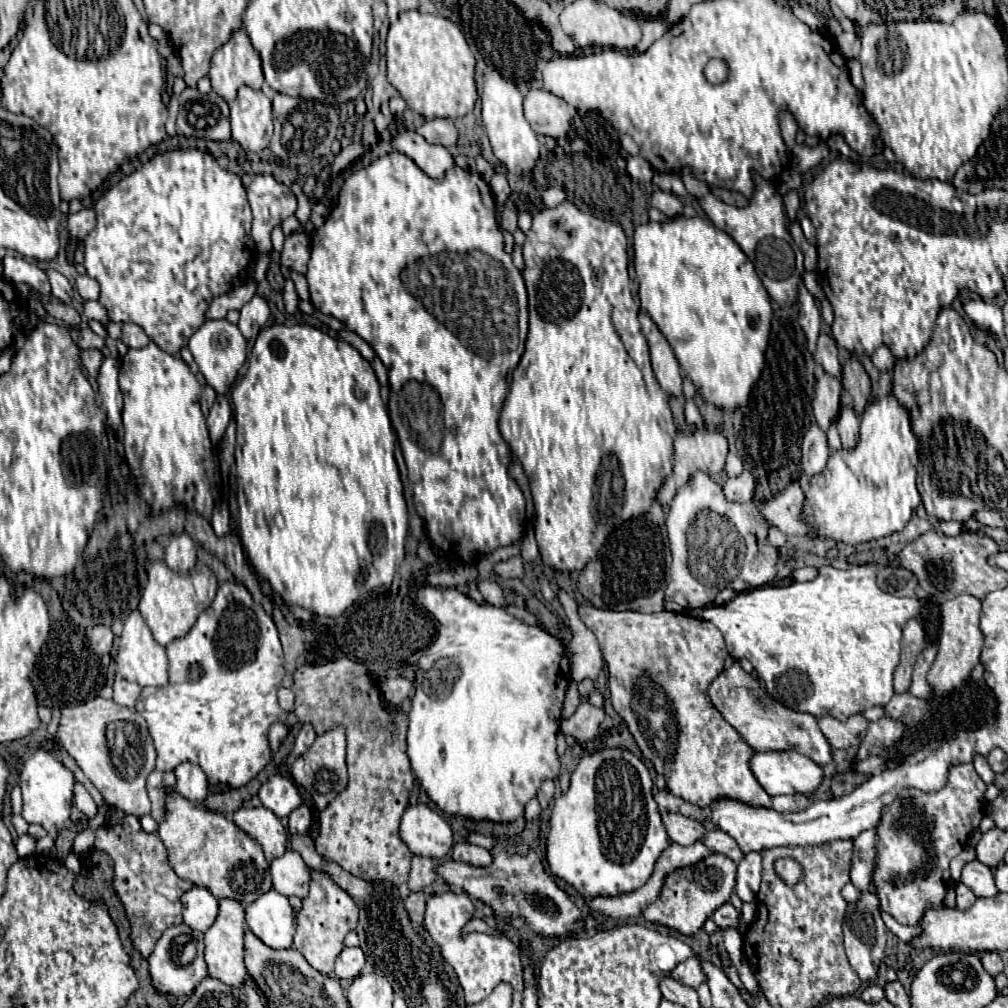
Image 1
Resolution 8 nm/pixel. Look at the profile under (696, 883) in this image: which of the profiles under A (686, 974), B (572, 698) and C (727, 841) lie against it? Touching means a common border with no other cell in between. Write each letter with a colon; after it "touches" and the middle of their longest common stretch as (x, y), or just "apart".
A: apart
B: apart
C: touches (725, 855)

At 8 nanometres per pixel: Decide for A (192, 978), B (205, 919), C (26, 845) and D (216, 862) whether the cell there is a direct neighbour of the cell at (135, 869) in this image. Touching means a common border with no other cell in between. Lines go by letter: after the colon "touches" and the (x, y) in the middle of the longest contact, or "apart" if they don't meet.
A: touches (161, 935)
B: touches (182, 904)
C: apart
D: touches (169, 862)

